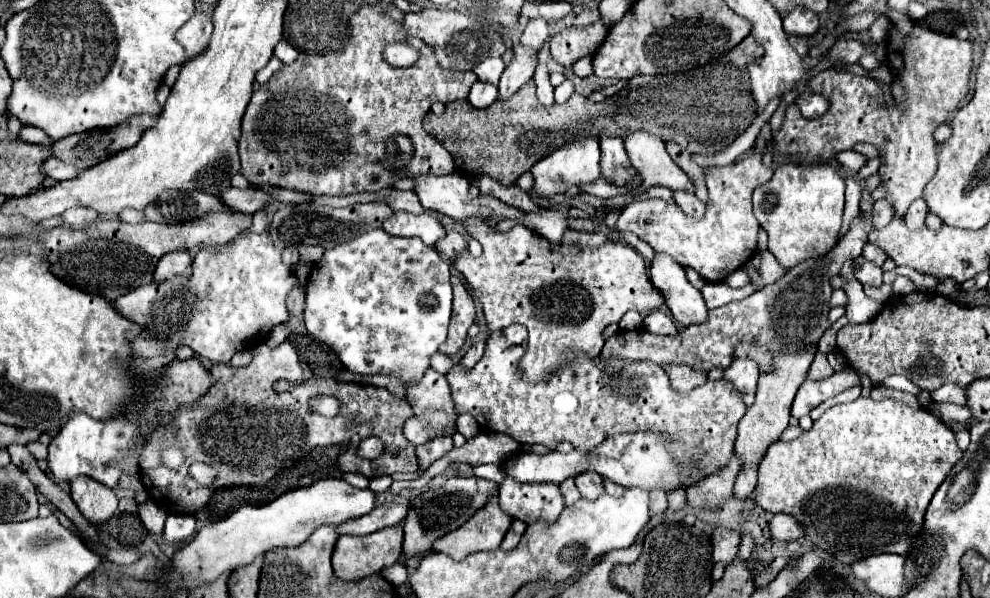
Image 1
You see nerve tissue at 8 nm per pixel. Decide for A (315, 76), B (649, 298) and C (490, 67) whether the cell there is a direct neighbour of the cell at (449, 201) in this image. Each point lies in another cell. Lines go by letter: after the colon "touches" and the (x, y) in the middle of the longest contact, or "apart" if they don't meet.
A: touches (434, 173)
B: touches (477, 215)
C: apart

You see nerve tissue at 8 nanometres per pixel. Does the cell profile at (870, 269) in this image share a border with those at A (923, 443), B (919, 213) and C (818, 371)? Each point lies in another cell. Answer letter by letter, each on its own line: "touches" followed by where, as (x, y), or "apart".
A: apart
B: apart
C: apart

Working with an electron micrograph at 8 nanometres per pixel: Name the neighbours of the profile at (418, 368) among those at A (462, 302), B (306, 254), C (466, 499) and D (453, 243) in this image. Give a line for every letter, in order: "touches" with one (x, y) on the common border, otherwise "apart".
A: touches (450, 313)
B: touches (321, 257)
C: apart
D: touches (441, 255)

